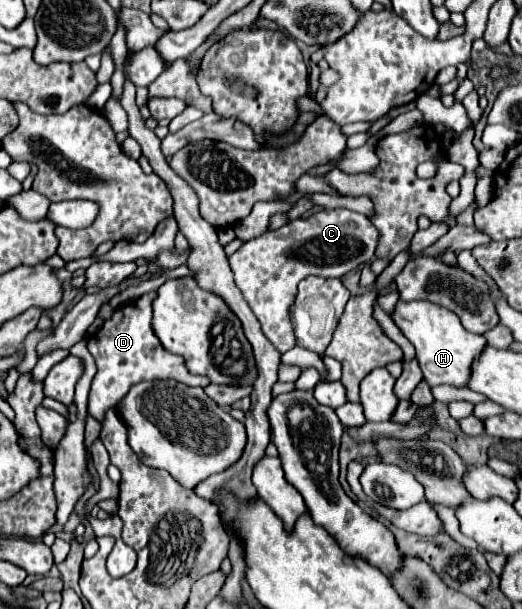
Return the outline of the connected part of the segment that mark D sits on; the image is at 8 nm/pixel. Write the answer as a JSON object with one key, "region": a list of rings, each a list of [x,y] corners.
{"region":[[[148,292],[140,296],[134,302],[128,302],[120,308],[122,318],[118,320],[106,320],[102,328],[90,336],[88,340],[88,350],[96,360],[98,372],[92,380],[90,396],[88,396],[88,412],[96,418],[102,420],[104,410],[110,406],[116,406],[118,400],[138,382],[144,380],[166,380],[174,378],[186,386],[206,386],[210,380],[206,376],[194,376],[186,370],[184,360],[180,356],[174,356],[166,352],[158,340],[158,336],[152,330],[152,302],[158,292]]]}

